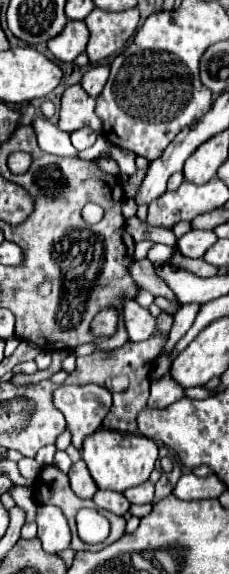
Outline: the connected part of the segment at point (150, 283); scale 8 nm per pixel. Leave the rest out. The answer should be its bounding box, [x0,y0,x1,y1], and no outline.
[130,260,176,300]

